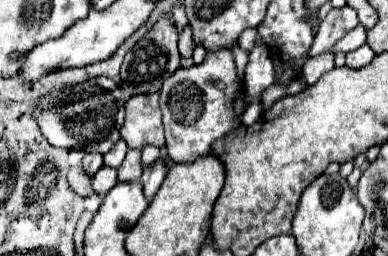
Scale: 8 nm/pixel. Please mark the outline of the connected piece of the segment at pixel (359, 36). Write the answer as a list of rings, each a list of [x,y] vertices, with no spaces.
[[[358,25],[358,27],[352,29],[350,33],[346,33],[346,35],[342,37],[342,41],[338,41],[338,43],[330,49],[330,53],[348,53],[348,51],[352,51],[352,49],[364,45],[364,43],[366,43],[366,29],[364,29],[362,25]]]

